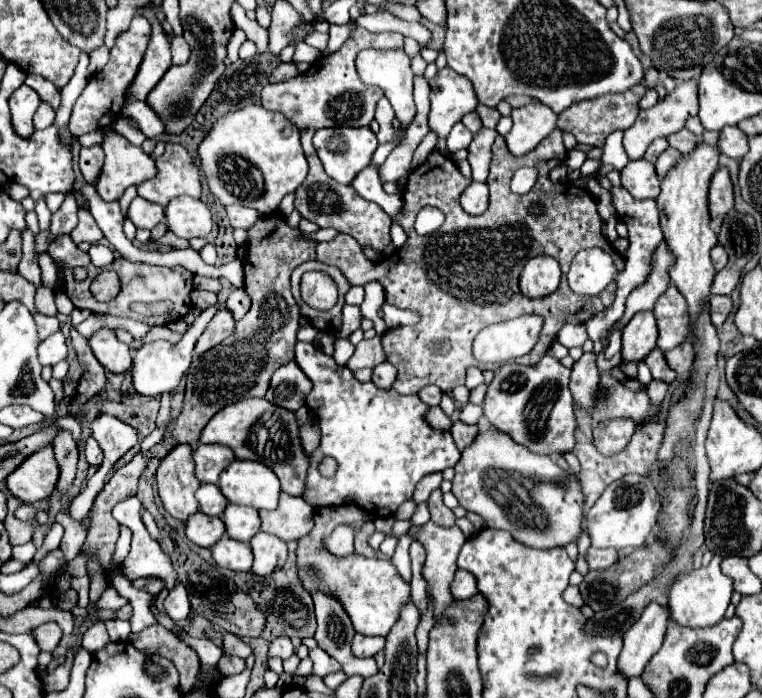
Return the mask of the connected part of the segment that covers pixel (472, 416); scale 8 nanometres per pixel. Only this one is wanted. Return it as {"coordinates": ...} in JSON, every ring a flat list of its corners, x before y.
{"coordinates":[[466,404,462,410,460,410,460,422,472,426,472,424,478,424,482,416,482,406,476,406,476,404]]}

